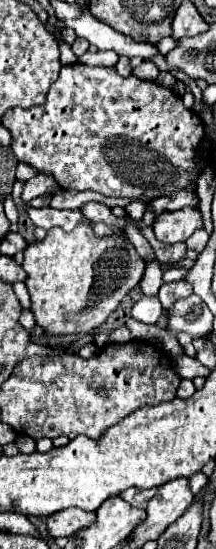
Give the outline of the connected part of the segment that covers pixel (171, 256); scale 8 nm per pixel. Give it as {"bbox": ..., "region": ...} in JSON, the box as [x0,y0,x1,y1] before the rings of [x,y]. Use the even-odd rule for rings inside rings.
{"bbox":[142,227,186,265],"region":[[[144,227],[142,235],[148,239],[148,243],[152,245],[154,253],[156,253],[156,261],[162,265],[176,265],[178,261],[186,259],[186,245],[184,243],[176,243],[176,245],[166,245],[162,241],[158,241],[152,233],[152,227]]]}

